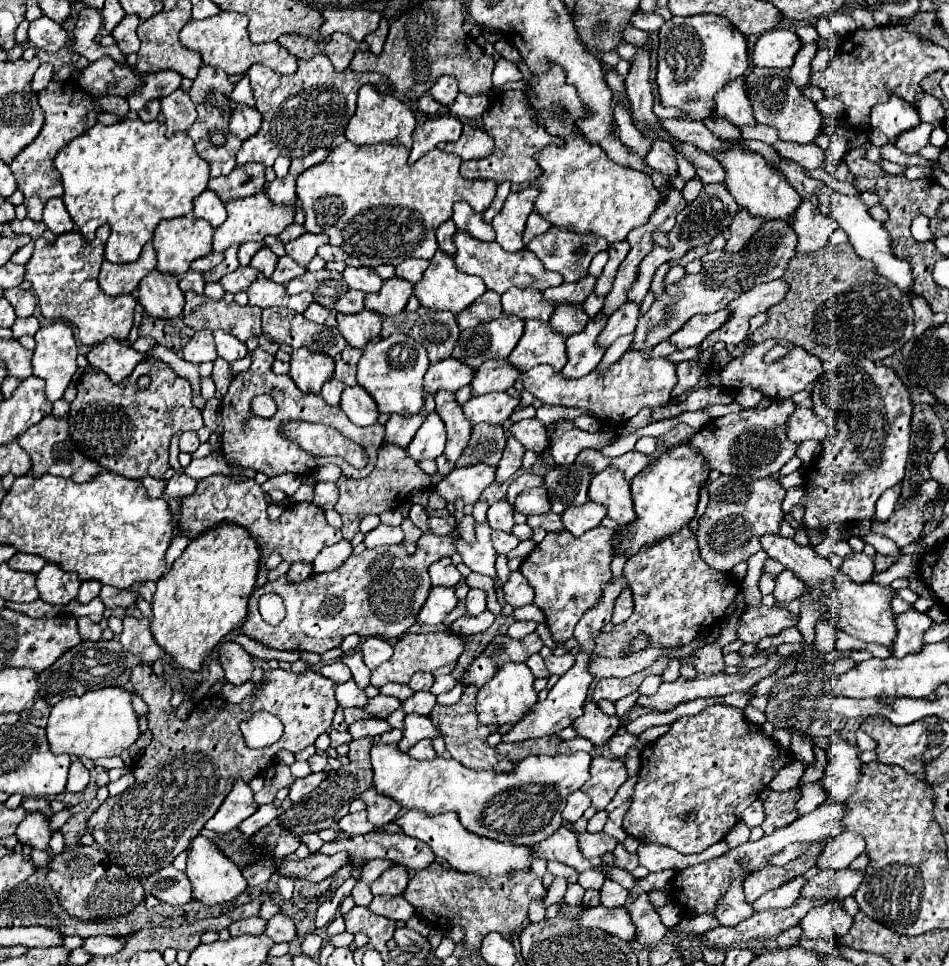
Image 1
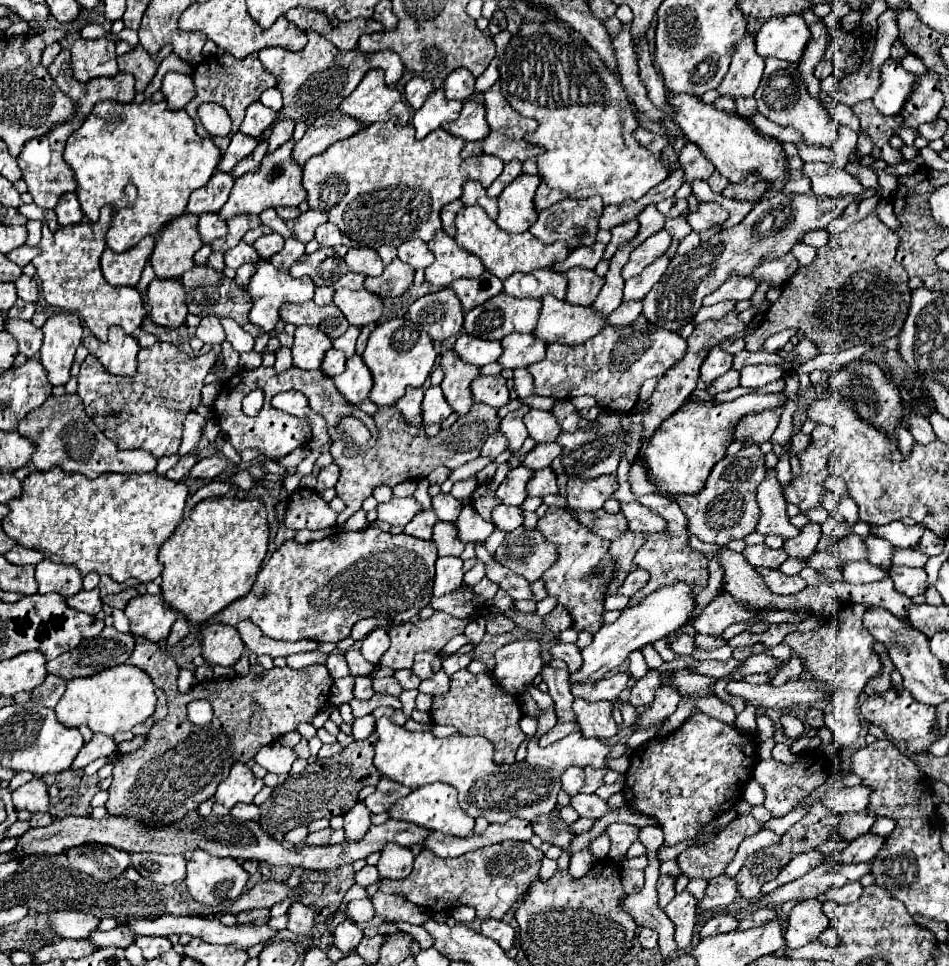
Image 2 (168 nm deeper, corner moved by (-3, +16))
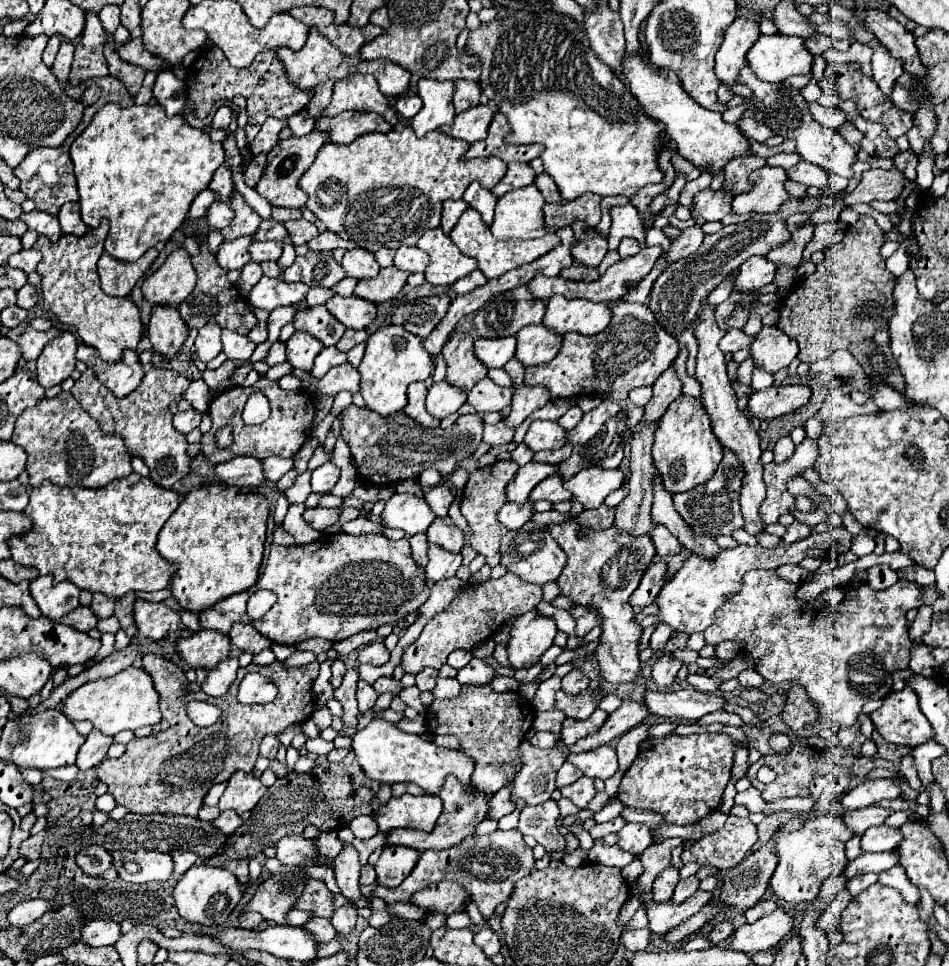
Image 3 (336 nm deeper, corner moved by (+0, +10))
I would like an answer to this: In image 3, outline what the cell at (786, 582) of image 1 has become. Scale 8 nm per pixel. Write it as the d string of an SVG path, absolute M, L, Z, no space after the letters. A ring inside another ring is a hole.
M795 520L793 524L789 524L789 526L787 526L787 532L785 532L783 540L785 540L785 542L797 542L797 540L807 538L807 534L811 534L811 526L809 526L809 524L805 524L805 522Z

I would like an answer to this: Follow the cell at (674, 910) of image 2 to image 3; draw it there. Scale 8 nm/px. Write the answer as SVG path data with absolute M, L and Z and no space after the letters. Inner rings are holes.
M689 876L685 880L679 880L677 888L675 888L675 894L671 898L671 902L683 902L685 898L689 898L691 894L695 894L695 890L699 888L699 880L697 876Z

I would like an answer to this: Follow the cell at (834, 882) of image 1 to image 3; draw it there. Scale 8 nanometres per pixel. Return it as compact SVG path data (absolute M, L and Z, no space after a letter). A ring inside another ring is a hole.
M881 824L881 826L869 828L863 834L861 848L863 848L863 852L885 852L885 850L895 850L901 840L903 840L903 834L899 828Z

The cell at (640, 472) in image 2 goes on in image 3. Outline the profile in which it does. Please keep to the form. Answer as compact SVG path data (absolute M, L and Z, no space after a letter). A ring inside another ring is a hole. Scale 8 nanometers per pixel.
M723 450L723 460L719 462L715 474L705 482L695 486L693 490L673 494L673 502L681 518L695 530L695 534L715 536L729 536L735 528L743 526L743 518L739 514L739 486L743 480L743 466L735 458L731 450Z

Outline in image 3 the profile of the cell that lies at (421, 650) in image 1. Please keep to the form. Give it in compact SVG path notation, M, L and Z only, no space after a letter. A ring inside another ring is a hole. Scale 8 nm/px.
M507 572L505 576L497 580L487 580L487 582L465 588L461 594L453 598L453 602L443 612L439 612L435 618L427 622L417 642L413 642L405 650L403 662L401 662L403 670L413 674L417 674L425 666L439 670L447 662L447 656L453 650L471 650L475 644L487 640L507 620L533 610L541 602L541 594L543 594L541 586L523 582L511 572Z

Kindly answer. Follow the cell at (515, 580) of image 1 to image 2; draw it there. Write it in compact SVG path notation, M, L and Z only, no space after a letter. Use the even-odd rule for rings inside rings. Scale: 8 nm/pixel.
M518 528L508 532L504 542L496 550L496 560L526 578L530 584L540 580L540 576L554 564L554 546L546 544L544 536L534 528Z

